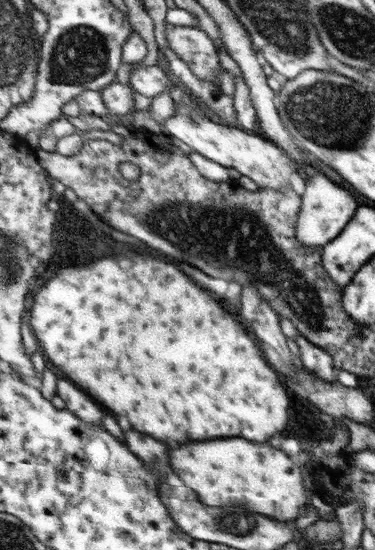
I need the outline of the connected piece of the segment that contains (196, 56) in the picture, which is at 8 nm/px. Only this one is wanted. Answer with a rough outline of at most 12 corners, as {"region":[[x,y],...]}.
{"region":[[165,23],[169,46],[196,76],[217,82],[216,44],[193,27]]}

